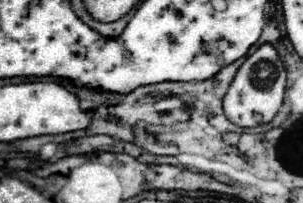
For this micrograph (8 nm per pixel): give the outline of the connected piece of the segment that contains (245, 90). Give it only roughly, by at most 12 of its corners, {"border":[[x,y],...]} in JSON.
{"border":[[262,44],[238,68],[224,114],[268,124],[286,90],[284,64]]}

